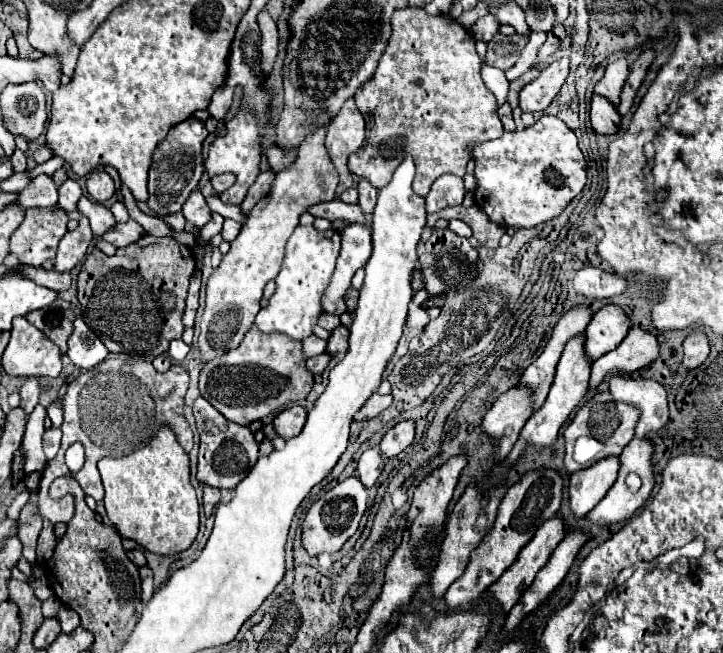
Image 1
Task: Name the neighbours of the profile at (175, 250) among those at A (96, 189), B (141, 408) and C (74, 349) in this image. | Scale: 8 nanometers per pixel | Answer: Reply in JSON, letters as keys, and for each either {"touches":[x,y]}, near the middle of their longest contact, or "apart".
{"A":"apart","B":{"touches":[132,355]},"C":{"touches":[95,333]}}

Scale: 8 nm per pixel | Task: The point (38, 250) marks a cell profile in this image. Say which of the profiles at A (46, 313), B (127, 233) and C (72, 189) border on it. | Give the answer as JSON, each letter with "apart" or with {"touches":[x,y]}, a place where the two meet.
{"A":"apart","B":"apart","C":{"touches":[62,208]}}

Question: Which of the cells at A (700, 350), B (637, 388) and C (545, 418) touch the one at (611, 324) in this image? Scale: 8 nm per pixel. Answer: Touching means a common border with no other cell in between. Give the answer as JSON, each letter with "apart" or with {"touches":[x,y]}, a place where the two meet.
{"A":"apart","B":"apart","C":{"touches":[585,350]}}

